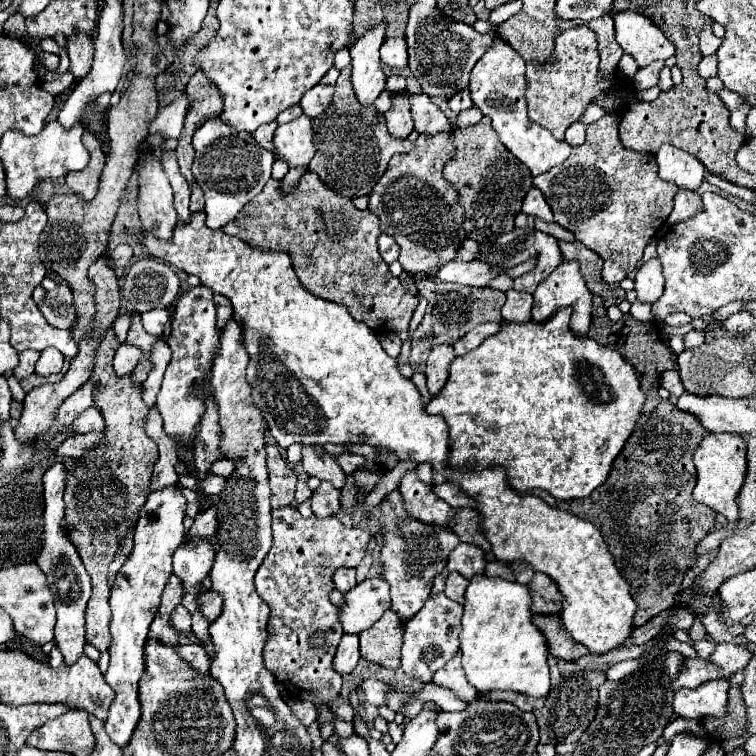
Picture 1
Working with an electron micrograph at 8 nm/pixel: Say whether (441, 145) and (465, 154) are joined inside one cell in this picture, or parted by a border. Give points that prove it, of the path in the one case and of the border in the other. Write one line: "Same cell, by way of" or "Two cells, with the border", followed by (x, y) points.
Two cells, with the border (453, 131), (452, 139), (456, 150), (454, 158), (443, 170), (443, 178), (454, 184), (454, 187), (457, 187), (458, 199), (464, 209)

